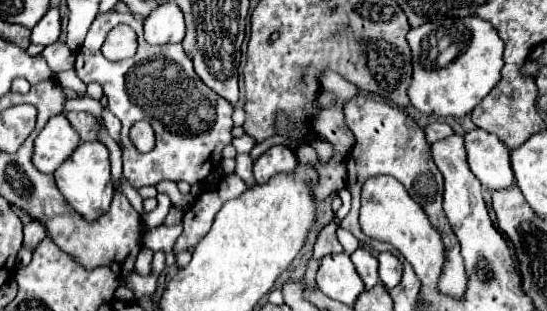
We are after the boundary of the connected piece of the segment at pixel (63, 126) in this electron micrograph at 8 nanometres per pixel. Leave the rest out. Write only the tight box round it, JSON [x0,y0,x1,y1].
[34,112,80,174]

